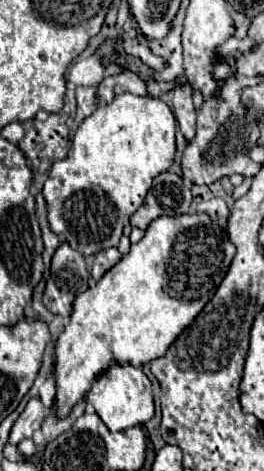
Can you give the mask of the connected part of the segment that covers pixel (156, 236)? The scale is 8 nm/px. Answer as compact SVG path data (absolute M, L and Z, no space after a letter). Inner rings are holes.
M208 214L160 216L160 218L152 220L152 224L146 228L146 236L144 236L138 244L132 244L132 246L130 246L130 252L128 252L126 256L122 256L122 260L120 260L116 266L112 266L112 268L96 282L94 288L88 288L86 292L82 292L82 294L76 296L76 300L74 300L72 318L70 318L68 326L64 328L64 332L60 334L58 342L56 342L56 350L54 350L54 358L56 358L56 402L58 402L58 416L66 416L66 414L70 412L70 408L86 396L86 392L88 392L92 380L96 378L96 374L88 374L88 352L90 352L90 348L92 348L92 354L90 354L90 356L92 356L92 360L96 362L96 366L90 368L92 372L102 372L102 370L104 370L104 344L110 348L110 352L112 352L112 356L114 356L116 362L128 362L128 364L132 364L132 366L142 366L142 364L148 364L150 360L156 360L156 358L164 356L164 352L166 352L168 346L176 340L176 336L178 336L184 328L188 328L188 324L192 324L192 320L202 312L204 304L208 304L208 300L214 296L216 288L220 286L220 280L224 280L224 276L226 276L226 272L228 272L228 264L232 264L232 256L234 256L234 254L236 254L236 246L228 240L228 232L226 232L218 222L214 222Z

